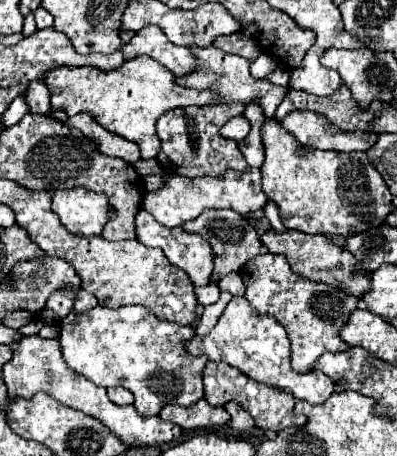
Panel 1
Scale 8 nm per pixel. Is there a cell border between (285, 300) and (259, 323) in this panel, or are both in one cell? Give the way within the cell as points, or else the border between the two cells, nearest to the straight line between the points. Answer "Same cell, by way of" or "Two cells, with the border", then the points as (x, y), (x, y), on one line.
Two cells, with the border (244, 296), (255, 311), (258, 311), (260, 314), (271, 314), (286, 329), (291, 342), (292, 368), (302, 374), (311, 372)

